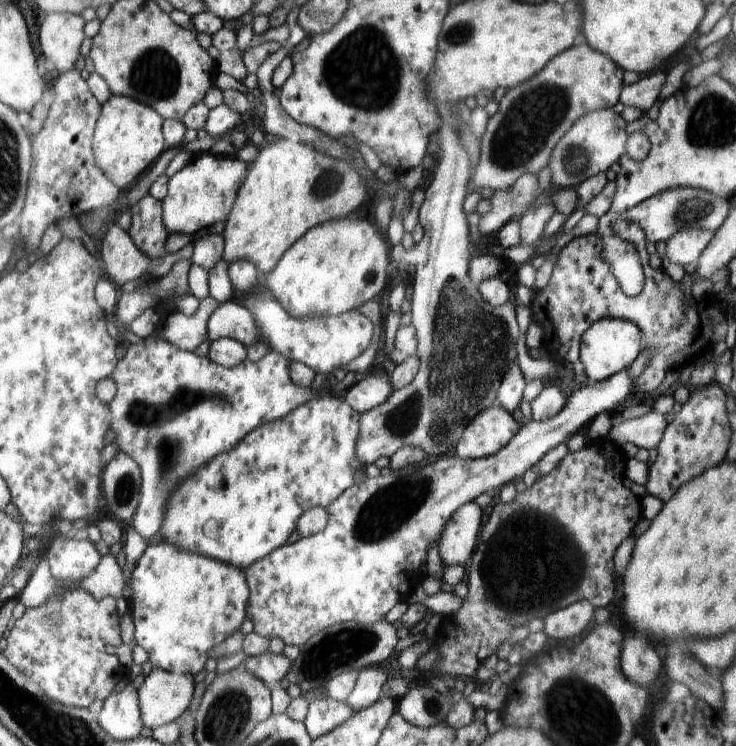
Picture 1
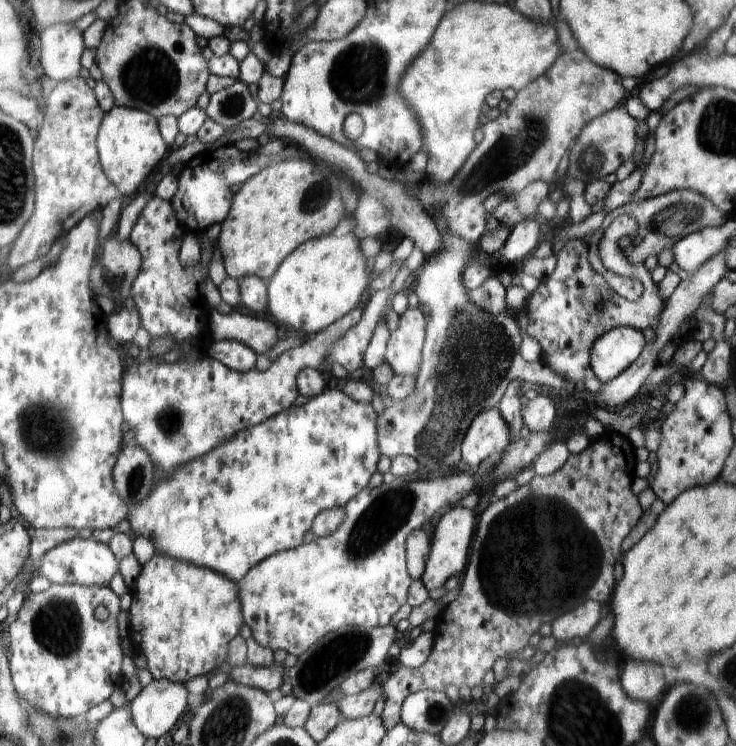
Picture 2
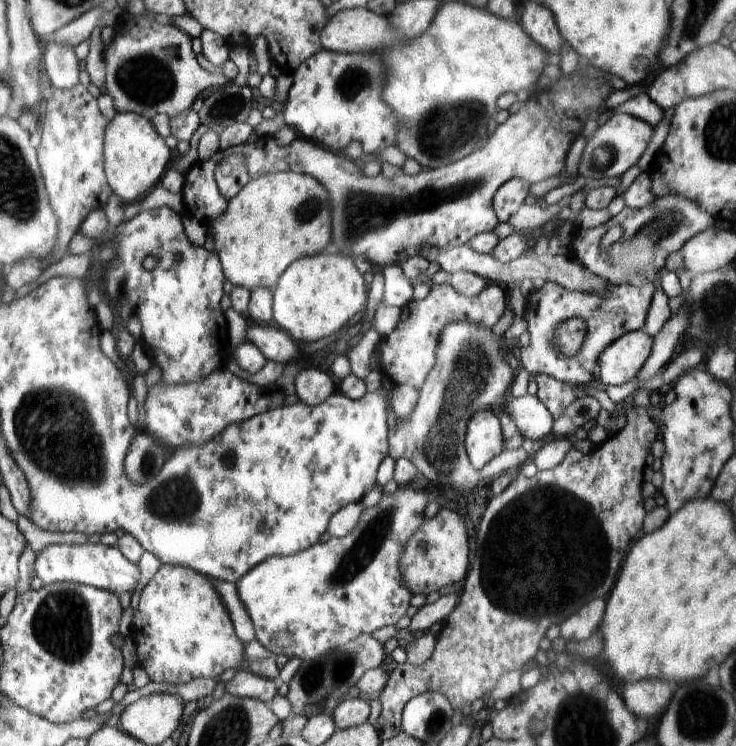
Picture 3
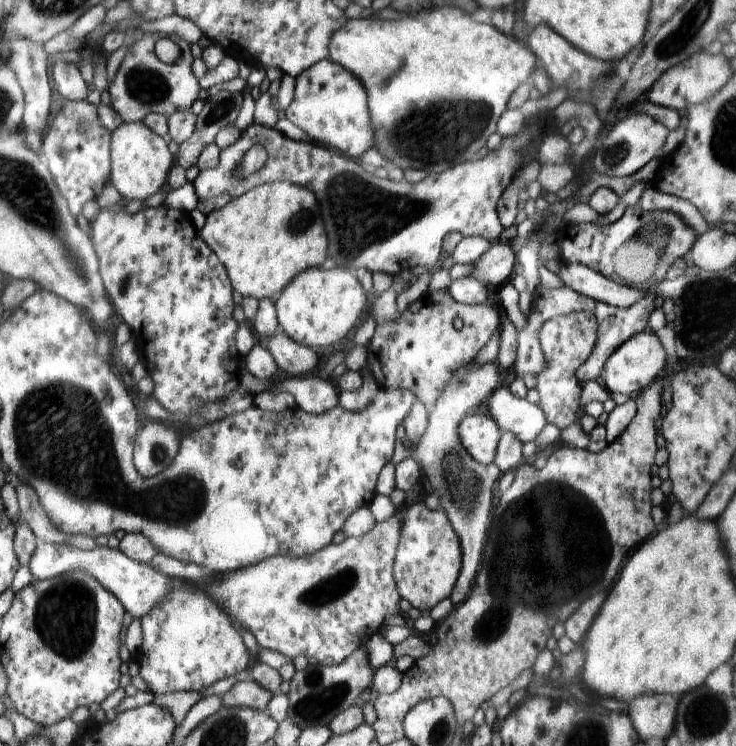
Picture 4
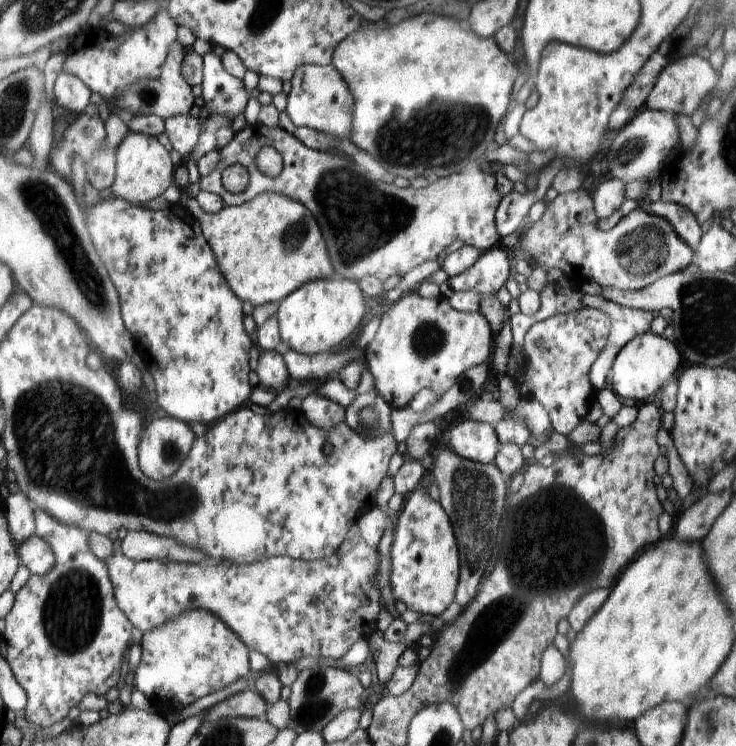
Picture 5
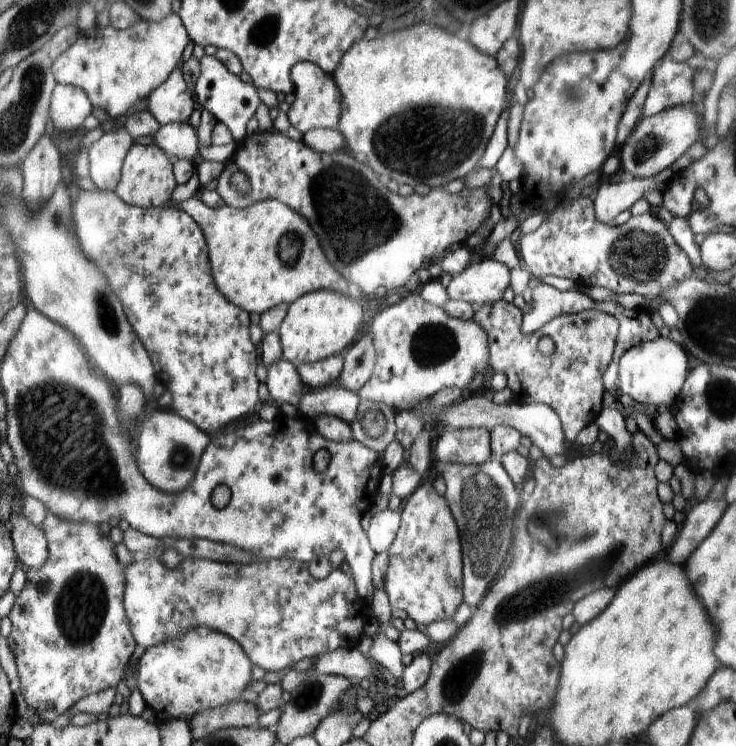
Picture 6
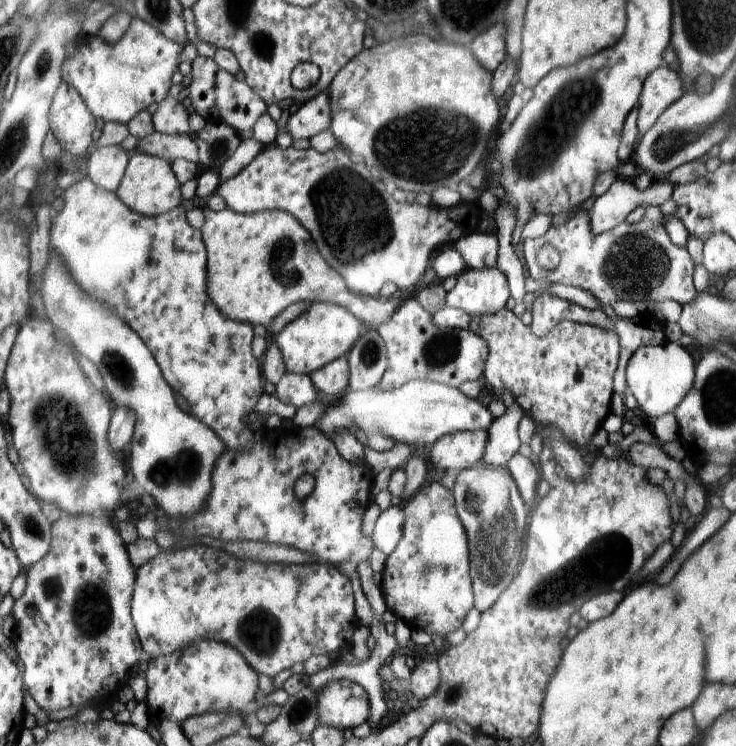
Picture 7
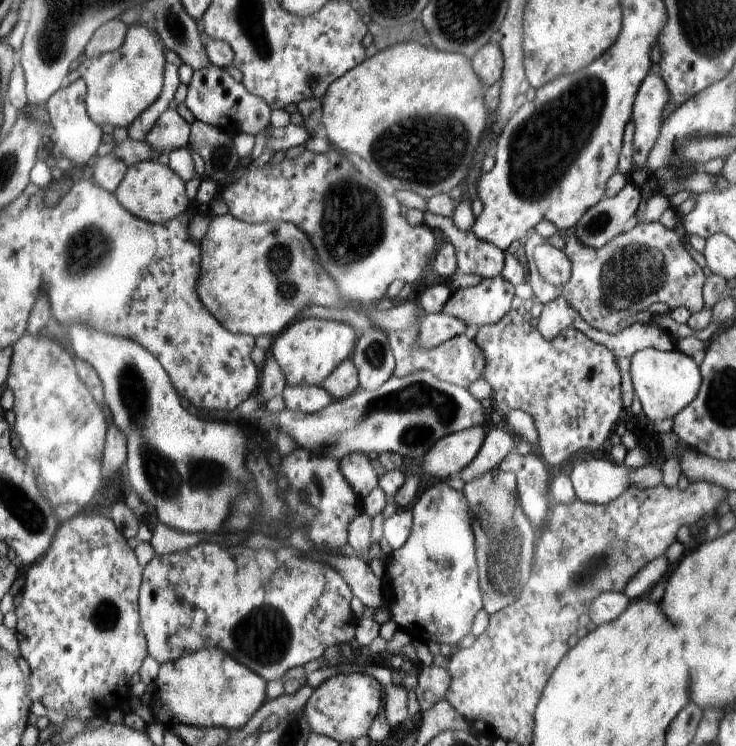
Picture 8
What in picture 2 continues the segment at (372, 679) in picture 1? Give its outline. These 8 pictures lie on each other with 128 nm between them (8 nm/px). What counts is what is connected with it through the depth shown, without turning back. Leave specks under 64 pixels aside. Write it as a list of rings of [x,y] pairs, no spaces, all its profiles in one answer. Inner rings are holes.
[[[374,682],[371,687],[357,695],[342,695],[335,701],[342,714],[342,719],[359,719],[373,712],[374,704],[382,698],[380,684]]]

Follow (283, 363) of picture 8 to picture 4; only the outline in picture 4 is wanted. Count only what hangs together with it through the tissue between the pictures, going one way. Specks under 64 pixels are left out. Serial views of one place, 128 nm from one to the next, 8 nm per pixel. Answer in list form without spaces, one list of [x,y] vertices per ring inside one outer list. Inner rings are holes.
[[[318,267],[303,270],[274,300],[280,331],[296,343],[312,349],[342,340],[354,328],[366,304],[360,282],[348,269],[340,267],[335,267],[332,272],[326,272],[325,269],[322,272],[322,268]]]

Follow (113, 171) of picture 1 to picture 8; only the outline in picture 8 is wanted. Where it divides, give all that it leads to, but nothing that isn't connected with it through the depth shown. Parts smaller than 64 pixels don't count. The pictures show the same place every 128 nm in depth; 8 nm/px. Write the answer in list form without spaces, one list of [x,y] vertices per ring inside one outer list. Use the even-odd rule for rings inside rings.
[[[158,160],[140,161],[127,167],[122,182],[113,192],[124,208],[138,218],[151,223],[165,223],[186,212],[188,206],[187,190],[184,180],[170,166],[158,164]]]

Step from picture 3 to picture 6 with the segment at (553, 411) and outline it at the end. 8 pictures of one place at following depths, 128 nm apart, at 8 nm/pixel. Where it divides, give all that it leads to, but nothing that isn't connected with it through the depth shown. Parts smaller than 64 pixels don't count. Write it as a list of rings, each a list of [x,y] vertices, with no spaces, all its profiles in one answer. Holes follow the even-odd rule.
[[[500,299],[477,307],[471,318],[487,332],[492,370],[506,374],[507,386],[512,392],[511,401],[518,404],[542,403],[553,409],[558,408],[555,411],[562,420],[580,418],[580,406],[596,406],[596,402],[602,402],[603,374],[618,344],[619,320],[604,312],[588,309],[553,318],[535,333],[524,334],[522,316],[522,311],[514,303]],[[544,336],[555,342],[555,350],[550,355],[538,350],[538,342]]]

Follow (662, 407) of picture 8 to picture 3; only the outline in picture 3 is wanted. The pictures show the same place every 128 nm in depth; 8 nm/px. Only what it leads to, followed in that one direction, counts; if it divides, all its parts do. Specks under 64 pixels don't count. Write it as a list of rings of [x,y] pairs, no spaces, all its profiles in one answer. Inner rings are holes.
[[[642,330],[624,333],[600,353],[598,383],[603,386],[626,384],[639,376],[651,356],[652,338]]]

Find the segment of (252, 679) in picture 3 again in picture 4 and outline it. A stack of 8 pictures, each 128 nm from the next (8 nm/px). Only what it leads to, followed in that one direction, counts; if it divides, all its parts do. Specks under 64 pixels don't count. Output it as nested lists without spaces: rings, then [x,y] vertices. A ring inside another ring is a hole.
[[[249,676],[238,681],[222,696],[224,707],[246,707],[266,712],[272,694]]]

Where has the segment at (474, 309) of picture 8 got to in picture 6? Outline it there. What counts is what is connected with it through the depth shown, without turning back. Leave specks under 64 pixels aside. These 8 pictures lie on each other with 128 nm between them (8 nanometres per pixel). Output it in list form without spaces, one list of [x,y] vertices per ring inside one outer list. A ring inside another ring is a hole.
[[[487,258],[476,259],[463,271],[455,274],[448,284],[450,300],[464,301],[475,307],[499,301],[508,290],[510,270]]]

